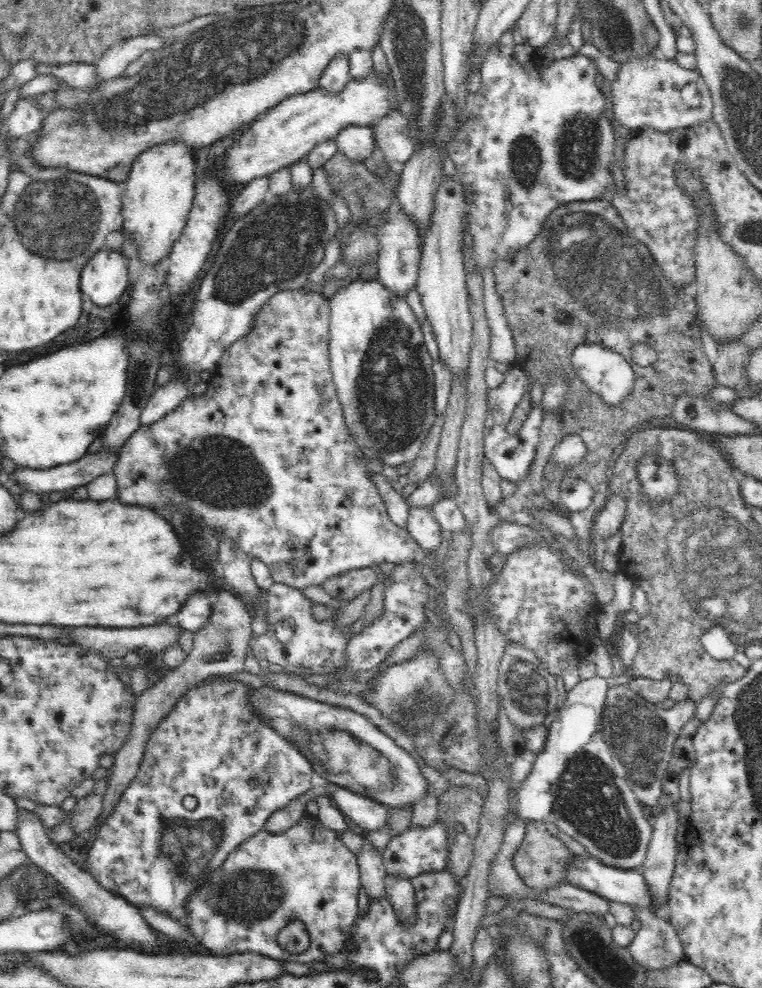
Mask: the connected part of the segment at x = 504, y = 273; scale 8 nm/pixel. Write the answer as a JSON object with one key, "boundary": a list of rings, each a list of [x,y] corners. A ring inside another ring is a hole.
{"boundary":[[[602,200],[569,203],[556,208],[544,222],[540,234],[526,248],[516,250],[516,254],[512,254],[510,258],[496,260],[493,272],[495,289],[501,298],[504,317],[514,338],[518,357],[514,366],[524,370],[530,384],[539,382],[543,390],[549,382],[548,372],[559,373],[568,381],[568,398],[562,406],[556,408],[560,418],[560,434],[557,440],[562,440],[568,434],[576,434],[584,441],[588,454],[578,466],[566,470],[549,460],[544,468],[543,493],[550,502],[550,507],[557,508],[558,512],[569,518],[578,537],[578,549],[583,554],[592,556],[595,515],[612,494],[608,488],[611,464],[622,448],[623,441],[633,434],[636,426],[655,423],[666,418],[666,415],[672,415],[676,400],[683,393],[692,394],[692,397],[702,398],[704,401],[713,400],[710,390],[716,386],[715,374],[705,354],[697,318],[684,309],[676,288],[652,257],[648,245],[628,232],[623,216],[620,216],[613,204]],[[591,343],[598,343],[604,349],[619,353],[634,368],[635,388],[620,407],[608,407],[604,404],[600,396],[590,392],[574,371],[571,363],[574,350],[582,344]],[[639,343],[655,348],[657,360],[654,364],[640,368],[633,363],[631,348]],[[564,477],[582,478],[594,488],[592,504],[586,510],[569,512],[561,506],[560,482]]]}

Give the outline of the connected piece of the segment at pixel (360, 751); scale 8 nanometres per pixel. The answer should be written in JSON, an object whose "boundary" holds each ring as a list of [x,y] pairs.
{"boundary":[[[263,686],[248,692],[245,696],[250,710],[257,718],[263,719],[266,726],[272,728],[284,740],[294,746],[307,758],[313,770],[326,778],[327,782],[351,789],[352,792],[363,793],[390,808],[410,808],[414,802],[426,796],[429,785],[422,776],[418,763],[403,748],[394,743],[394,739],[382,734],[376,724],[368,717],[358,714],[342,706],[334,706],[324,702],[316,702],[293,692],[278,690],[276,687]]]}

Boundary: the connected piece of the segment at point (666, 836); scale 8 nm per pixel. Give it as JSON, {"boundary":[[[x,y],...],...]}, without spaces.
{"boundary":[[[666,806],[664,812],[655,816],[653,836],[649,843],[647,859],[643,863],[643,874],[650,886],[651,896],[661,903],[669,899],[669,888],[679,852],[676,842],[678,813],[677,806]]]}

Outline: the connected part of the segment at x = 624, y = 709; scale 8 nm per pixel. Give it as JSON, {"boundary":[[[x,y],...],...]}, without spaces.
{"boundary":[[[626,685],[610,686],[607,690],[602,717],[603,737],[611,749],[614,776],[626,780],[642,805],[659,806],[662,780],[672,758],[674,742],[682,726],[695,713],[696,702],[689,698],[666,709],[634,693]]]}

